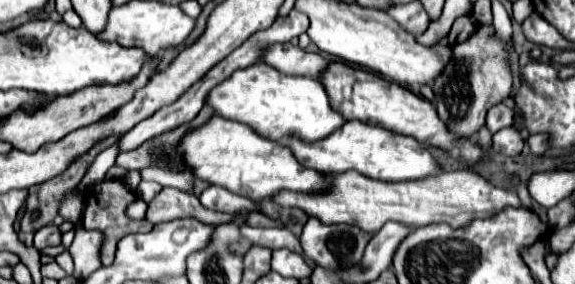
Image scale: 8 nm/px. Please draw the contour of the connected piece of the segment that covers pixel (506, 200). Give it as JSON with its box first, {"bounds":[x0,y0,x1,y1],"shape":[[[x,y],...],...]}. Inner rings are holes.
{"bounds":[272,170,520,232],"shape":[[[346,170],[346,174],[328,174],[326,178],[334,182],[330,194],[300,194],[300,200],[294,200],[294,192],[282,192],[272,202],[282,208],[300,208],[324,224],[354,224],[366,232],[378,232],[388,220],[414,228],[438,222],[462,228],[476,218],[492,218],[506,206],[520,206],[514,190],[496,188],[472,170],[442,172],[436,174],[436,178],[420,178],[414,182],[382,182],[352,170]]]}

